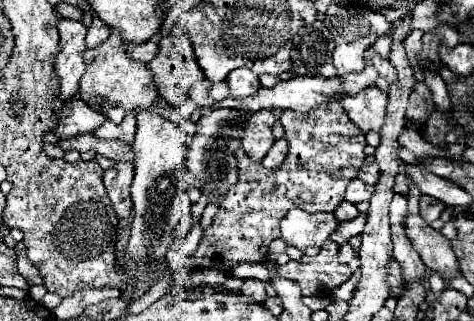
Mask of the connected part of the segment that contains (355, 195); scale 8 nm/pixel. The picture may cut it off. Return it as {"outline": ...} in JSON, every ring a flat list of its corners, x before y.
{"outline":[[354,179,354,183,350,183,346,187,345,199,351,203,370,201,374,189,373,185,368,185,360,179]]}

